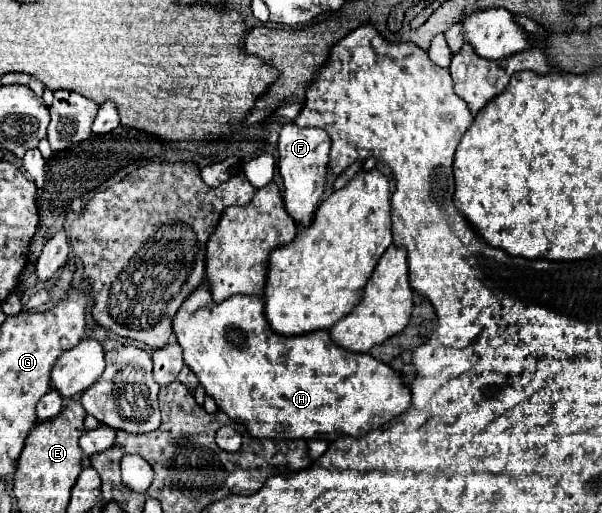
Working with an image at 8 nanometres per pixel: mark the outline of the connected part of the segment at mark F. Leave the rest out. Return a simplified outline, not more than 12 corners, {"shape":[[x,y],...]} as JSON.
{"shape":[[288,122],[278,138],[284,206],[310,226],[326,190],[330,136]]}

